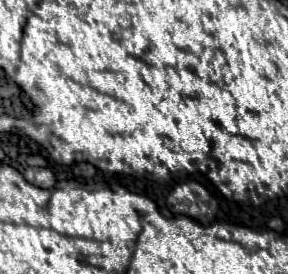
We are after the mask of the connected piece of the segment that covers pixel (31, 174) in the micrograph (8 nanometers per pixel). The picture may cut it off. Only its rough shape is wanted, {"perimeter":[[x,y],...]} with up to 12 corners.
{"perimeter":[[28,167],[28,183],[50,189],[56,183],[54,173],[46,167]]}

